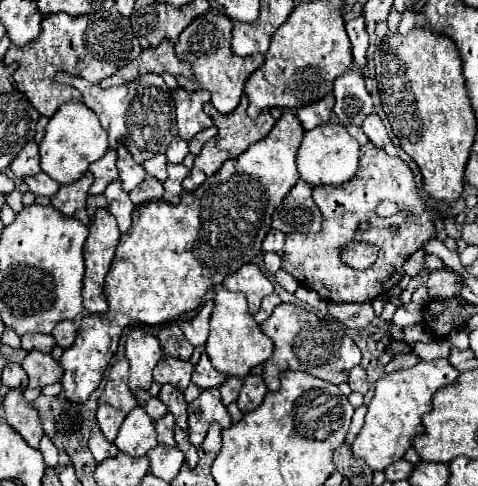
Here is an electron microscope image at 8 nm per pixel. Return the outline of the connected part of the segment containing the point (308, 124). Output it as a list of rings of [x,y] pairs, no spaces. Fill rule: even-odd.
[[[327,94],[323,100],[319,100],[311,106],[303,106],[303,108],[295,110],[295,116],[301,120],[303,130],[311,130],[319,124],[329,122],[331,110],[333,110],[333,94]]]

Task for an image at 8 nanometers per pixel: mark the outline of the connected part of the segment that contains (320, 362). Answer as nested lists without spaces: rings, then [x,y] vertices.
[[[279,304],[271,314],[271,318],[261,324],[261,330],[275,344],[275,352],[263,370],[263,380],[269,390],[279,388],[279,376],[285,370],[305,370],[311,376],[321,378],[325,382],[341,384],[347,382],[349,370],[361,362],[359,348],[343,332],[339,324],[331,320],[323,320],[315,312],[293,304]]]

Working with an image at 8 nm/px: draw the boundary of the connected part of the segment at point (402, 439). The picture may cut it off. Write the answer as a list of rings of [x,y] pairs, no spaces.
[[[423,360],[413,368],[383,374],[375,382],[375,396],[369,404],[365,426],[353,442],[353,454],[363,458],[373,470],[385,470],[389,464],[403,458],[413,446],[413,438],[423,434],[421,416],[431,410],[433,394],[445,384],[451,384],[457,376],[459,372],[449,364],[449,360]]]

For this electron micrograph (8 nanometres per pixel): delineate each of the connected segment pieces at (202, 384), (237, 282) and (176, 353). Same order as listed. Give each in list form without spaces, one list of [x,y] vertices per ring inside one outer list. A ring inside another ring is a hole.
[[[201,354],[201,360],[199,360],[199,364],[195,366],[195,372],[193,372],[193,384],[199,390],[209,390],[209,388],[219,388],[225,382],[225,378],[227,378],[227,374],[217,372],[213,368],[209,356]]]
[[[245,264],[237,272],[229,274],[223,280],[223,288],[231,290],[231,292],[245,294],[251,314],[255,314],[259,310],[261,300],[267,294],[273,294],[273,284],[267,280],[267,276],[255,264]]]
[[[171,324],[171,326],[165,326],[161,332],[159,332],[159,342],[161,342],[161,348],[165,352],[165,356],[171,356],[171,358],[179,358],[179,360],[189,360],[191,354],[193,354],[193,346],[189,344],[189,340],[183,336],[181,328],[177,324]]]

